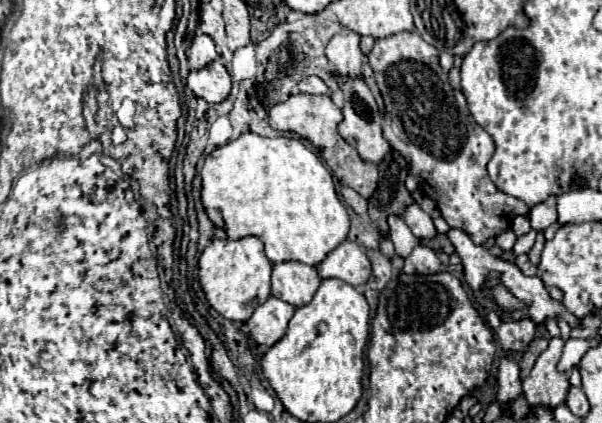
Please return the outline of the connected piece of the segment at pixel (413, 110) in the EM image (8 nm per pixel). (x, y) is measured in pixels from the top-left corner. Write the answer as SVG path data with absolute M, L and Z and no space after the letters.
M418 32L378 38L372 52L368 54L368 64L374 70L376 84L386 104L382 124L386 140L408 160L410 174L418 178L420 190L436 202L436 208L440 210L442 218L448 222L450 228L460 228L468 232L474 244L484 244L488 238L506 232L516 216L528 216L530 206L526 202L504 194L490 180L486 164L494 152L494 140L482 126L474 122L466 106L464 94L448 84L448 74L440 68L438 50L432 44L428 44Z

